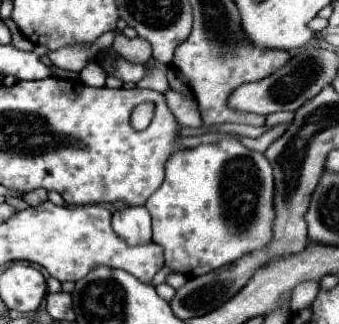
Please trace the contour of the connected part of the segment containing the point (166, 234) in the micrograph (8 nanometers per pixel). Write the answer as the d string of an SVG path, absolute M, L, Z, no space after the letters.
M223 139L213 145L199 145L175 153L165 167L165 181L147 199L145 207L153 217L153 243L163 247L165 267L185 277L201 277L223 265L235 263L239 257L267 249L273 241L273 169L263 153L243 147L235 139Z

